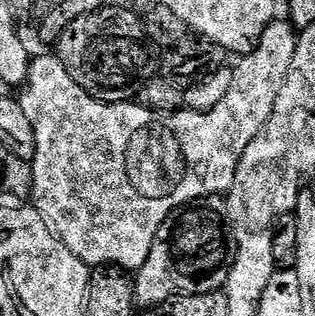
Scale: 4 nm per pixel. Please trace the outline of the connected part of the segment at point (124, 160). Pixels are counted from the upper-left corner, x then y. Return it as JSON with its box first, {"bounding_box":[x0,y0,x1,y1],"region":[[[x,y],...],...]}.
{"bounding_box":[18,21,298,273],"region":[[[274,21],[262,33],[258,45],[249,55],[243,56],[240,63],[231,72],[231,83],[229,91],[213,108],[205,111],[178,110],[171,113],[157,113],[144,105],[137,105],[135,102],[126,103],[106,103],[102,99],[96,99],[88,91],[80,90],[78,81],[62,65],[62,61],[55,55],[38,54],[31,60],[31,67],[28,73],[28,80],[24,83],[22,90],[19,92],[18,100],[22,111],[26,113],[27,120],[33,126],[36,137],[36,157],[31,161],[32,166],[32,194],[31,198],[36,199],[36,207],[40,210],[40,215],[45,219],[47,226],[51,228],[57,239],[64,244],[68,250],[75,253],[83,263],[87,263],[92,269],[119,269],[125,273],[139,272],[141,267],[146,265],[150,257],[152,247],[156,243],[156,234],[162,229],[162,225],[177,211],[195,204],[197,201],[204,201],[207,195],[223,196],[229,192],[232,182],[235,181],[235,173],[240,163],[240,158],[246,149],[252,146],[254,137],[258,137],[263,131],[264,126],[270,121],[274,105],[278,101],[279,89],[282,88],[283,82],[287,79],[287,71],[291,67],[294,59],[298,31],[288,21]]]}

